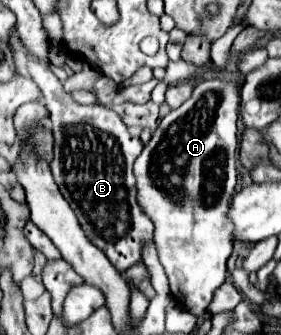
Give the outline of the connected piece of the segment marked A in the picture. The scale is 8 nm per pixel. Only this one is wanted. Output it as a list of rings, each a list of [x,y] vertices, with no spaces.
[[[210,79],[210,81],[202,81],[194,87],[192,97],[188,101],[184,101],[178,109],[172,109],[156,127],[152,139],[148,141],[148,145],[144,147],[144,151],[140,153],[140,157],[134,163],[134,175],[136,175],[136,187],[138,187],[138,203],[140,207],[146,211],[146,215],[150,215],[150,219],[154,221],[154,241],[158,245],[158,255],[160,255],[160,263],[166,269],[168,281],[170,281],[170,291],[174,295],[174,299],[192,315],[200,317],[206,307],[212,301],[214,291],[226,281],[226,261],[234,249],[234,225],[230,223],[228,217],[228,209],[230,209],[230,199],[234,195],[234,187],[236,187],[236,119],[238,119],[238,101],[236,101],[236,83],[234,81],[220,81],[220,79]]]

